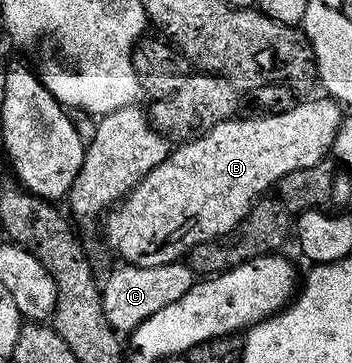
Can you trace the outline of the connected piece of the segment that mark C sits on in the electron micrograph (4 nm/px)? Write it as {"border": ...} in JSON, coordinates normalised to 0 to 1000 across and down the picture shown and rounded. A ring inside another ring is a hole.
{"border":[[[511,722],[435,733],[432,738],[392,738],[375,727],[349,727],[290,785],[290,815],[298,868],[327,912],[341,920],[369,920],[392,909],[435,865],[469,854],[469,843],[491,843],[537,810],[560,780],[560,758],[540,733]]]}

